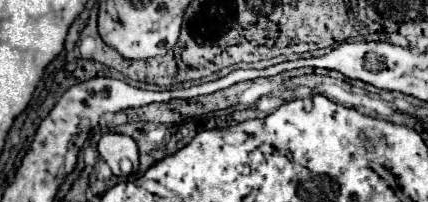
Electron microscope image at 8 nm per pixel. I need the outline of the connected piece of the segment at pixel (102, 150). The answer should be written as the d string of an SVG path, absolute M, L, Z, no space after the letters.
M103 134L99 140L99 156L109 164L111 172L115 176L121 176L121 168L119 168L119 160L121 158L129 158L133 162L133 168L137 170L139 166L139 154L137 154L137 144L133 138L125 136L125 134Z

